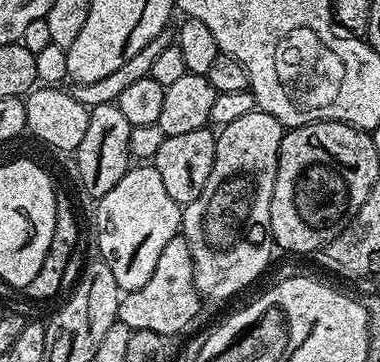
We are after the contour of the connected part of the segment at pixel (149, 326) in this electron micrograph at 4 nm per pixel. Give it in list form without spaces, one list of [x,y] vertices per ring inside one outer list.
[[[177,234],[170,238],[170,242],[166,242],[150,279],[138,286],[138,290],[130,290],[121,295],[116,319],[119,323],[130,326],[133,332],[154,330],[154,334],[173,338],[199,314],[200,304],[202,305],[202,297],[194,282],[194,262],[190,246],[183,234]]]

